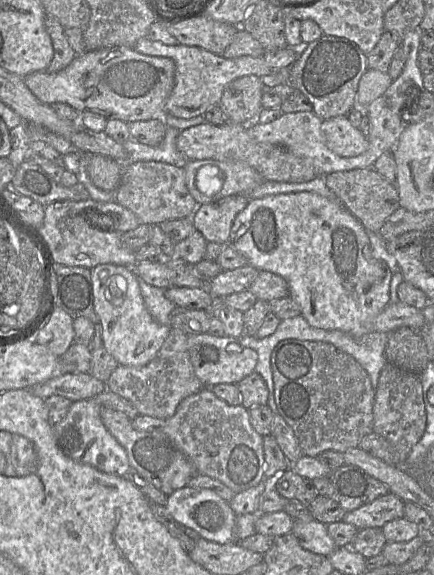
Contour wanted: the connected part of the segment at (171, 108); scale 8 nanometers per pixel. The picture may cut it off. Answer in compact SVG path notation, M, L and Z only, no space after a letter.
M147 37L140 39L133 49L144 55L167 57L174 61L174 87L164 106L164 114L184 119L203 115L210 107L218 105L226 86L237 78L248 75L263 77L287 71L273 69L266 63L264 57L241 56L229 59L200 47L180 43L166 45L160 41L151 41Z

